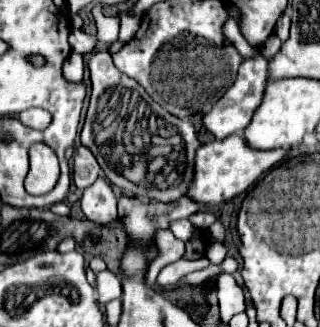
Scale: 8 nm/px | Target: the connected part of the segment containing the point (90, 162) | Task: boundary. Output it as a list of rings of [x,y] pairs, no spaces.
[[[79,145],[75,149],[75,157],[73,157],[73,183],[77,189],[87,189],[89,185],[95,183],[95,179],[99,177],[99,163],[97,159],[93,157],[93,153]]]

